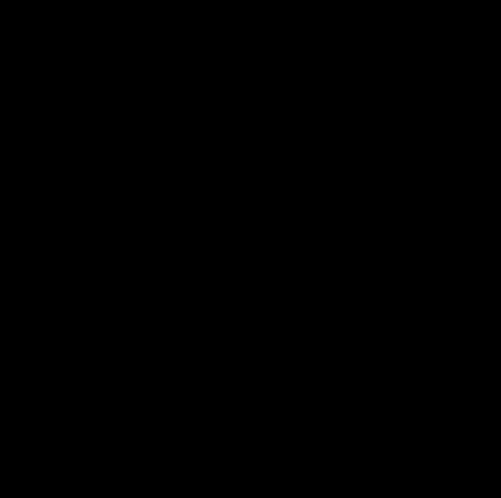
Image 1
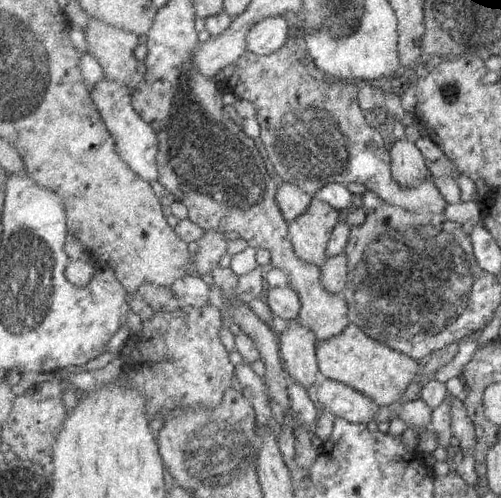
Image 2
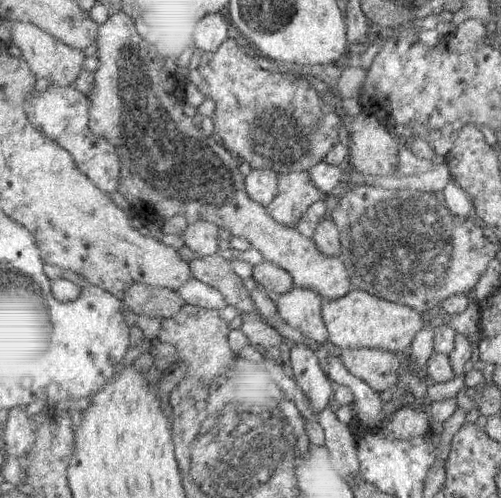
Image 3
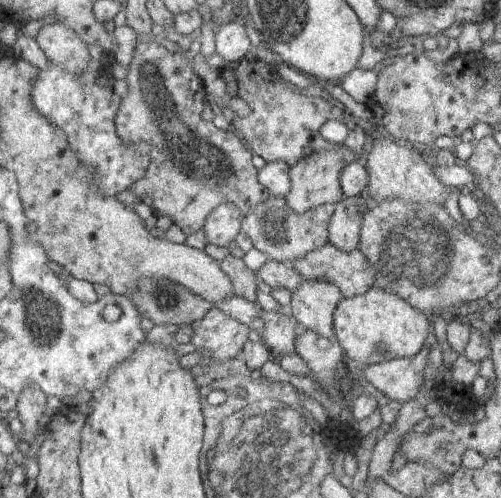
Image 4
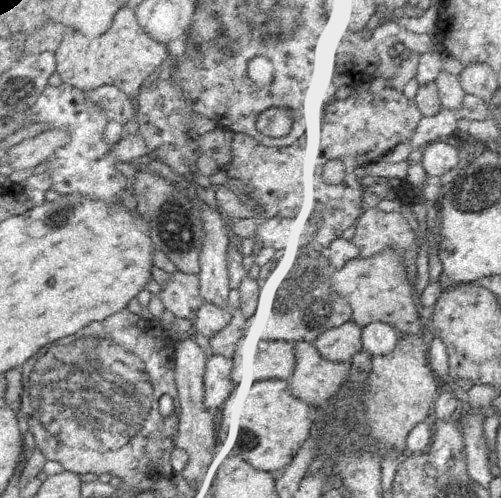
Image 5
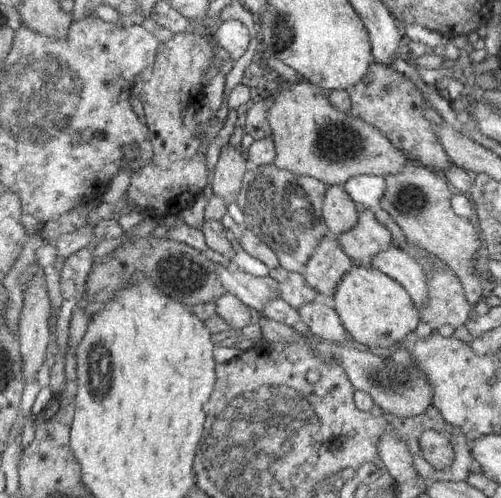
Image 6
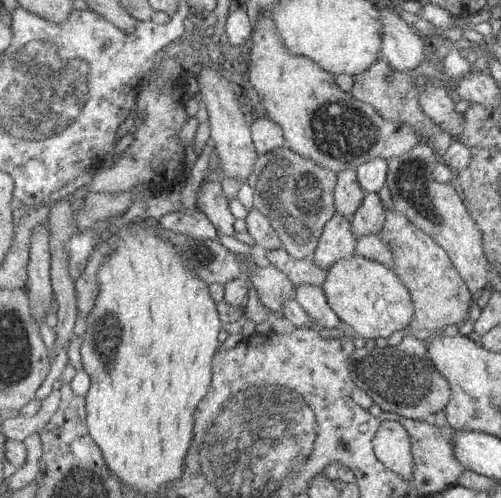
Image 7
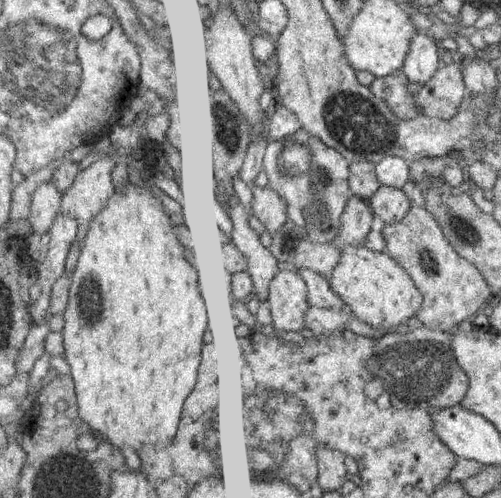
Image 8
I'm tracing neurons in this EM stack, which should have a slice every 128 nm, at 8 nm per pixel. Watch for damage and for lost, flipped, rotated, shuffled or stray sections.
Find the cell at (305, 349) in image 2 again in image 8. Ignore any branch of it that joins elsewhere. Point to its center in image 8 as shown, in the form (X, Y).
(360, 220)

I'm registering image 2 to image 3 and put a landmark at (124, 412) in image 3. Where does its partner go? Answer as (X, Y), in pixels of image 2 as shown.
(115, 390)

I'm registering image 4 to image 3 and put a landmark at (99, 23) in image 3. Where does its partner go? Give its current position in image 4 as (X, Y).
(118, 31)

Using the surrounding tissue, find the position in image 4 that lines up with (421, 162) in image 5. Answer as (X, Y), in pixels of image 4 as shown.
(229, 55)

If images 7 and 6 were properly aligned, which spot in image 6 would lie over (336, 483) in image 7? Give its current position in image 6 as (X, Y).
(336, 485)

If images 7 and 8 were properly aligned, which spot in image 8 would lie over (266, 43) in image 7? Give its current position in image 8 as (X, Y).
(298, 36)

